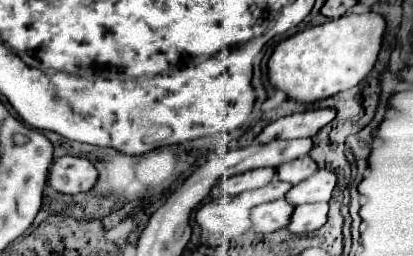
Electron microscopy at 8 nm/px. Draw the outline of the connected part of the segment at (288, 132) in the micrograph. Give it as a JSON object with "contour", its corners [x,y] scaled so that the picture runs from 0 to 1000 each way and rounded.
{"contour":[[[760,426],[736,441],[712,441],[644,488],[620,535],[625,559],[654,559],[663,543],[731,543],[760,535],[785,488],[809,465],[809,426]]]}

